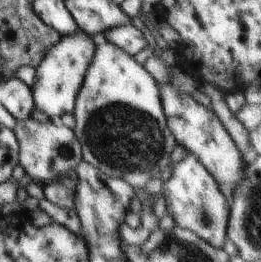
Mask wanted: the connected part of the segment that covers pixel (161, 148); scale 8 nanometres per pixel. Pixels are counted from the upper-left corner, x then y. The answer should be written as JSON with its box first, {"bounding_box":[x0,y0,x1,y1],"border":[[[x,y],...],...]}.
{"bounding_box":[73,34,178,190],"border":[[[95,34],[94,40],[95,55],[84,75],[73,111],[76,119],[74,132],[82,147],[82,157],[109,177],[122,179],[134,189],[145,190],[151,179],[165,179],[174,165],[171,155],[178,145],[166,122],[159,83],[132,55],[109,42],[105,34]]]}

